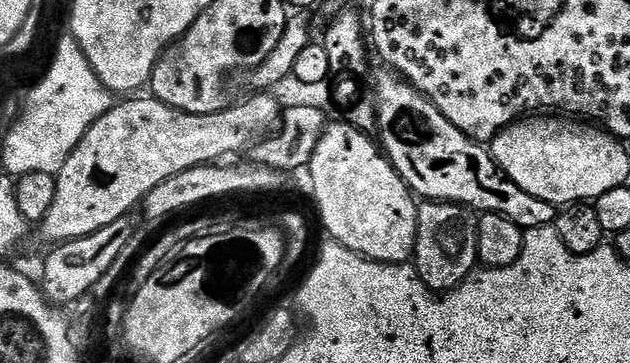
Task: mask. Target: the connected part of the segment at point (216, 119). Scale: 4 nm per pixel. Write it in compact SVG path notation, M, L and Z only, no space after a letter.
M255 92L250 96L248 102L231 104L208 114L183 114L157 101L154 96L131 96L115 104L107 115L101 116L88 129L57 175L57 197L53 199L53 208L49 208L49 216L45 216L41 223L44 236L51 244L89 236L113 224L113 220L128 217L131 209L134 206L136 209L147 194L161 184L161 180L169 180L169 176L177 176L177 172L185 172L194 166L218 163L226 159L223 158L226 154L239 154L246 146L254 147L278 127L281 105L271 92Z

